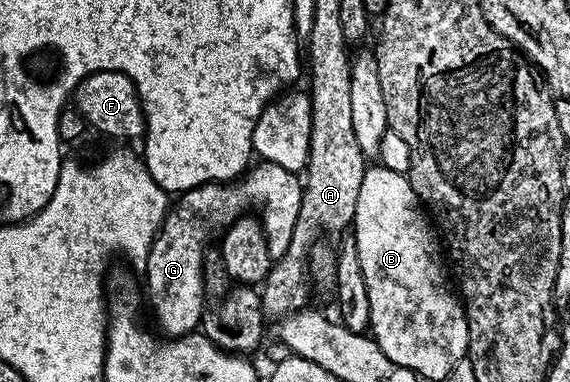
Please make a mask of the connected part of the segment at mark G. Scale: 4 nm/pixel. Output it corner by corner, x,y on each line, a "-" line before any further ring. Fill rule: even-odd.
258,161
256,165
246,169
240,180
208,182
205,186
184,191
165,215
158,236
149,249
143,273
153,314
166,330
166,335
192,334
198,329
201,302
205,298
201,265
204,264
207,240
212,230
227,228
246,212
252,211
249,209
254,206
265,230
271,256
276,260
287,252
295,232
295,220
299,220
302,179
287,168
279,168
279,164

